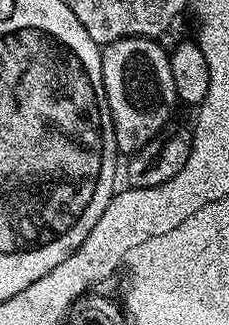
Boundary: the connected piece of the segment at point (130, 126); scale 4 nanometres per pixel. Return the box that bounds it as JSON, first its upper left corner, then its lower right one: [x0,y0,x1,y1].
[101,37,178,157]

